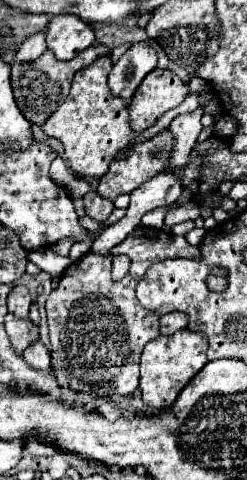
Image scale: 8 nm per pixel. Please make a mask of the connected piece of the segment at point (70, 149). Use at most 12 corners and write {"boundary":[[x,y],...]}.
{"boundary":[[112,61],[76,73],[42,129],[78,177],[100,179],[118,151],[166,129],[132,131],[108,89]]}

